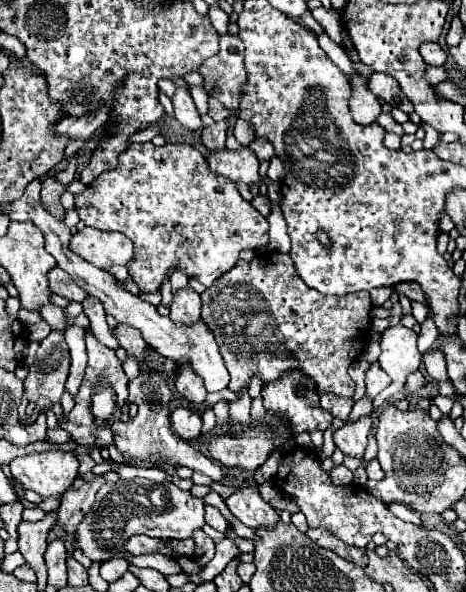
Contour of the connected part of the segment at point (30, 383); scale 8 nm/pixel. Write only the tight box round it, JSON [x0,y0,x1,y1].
[24,332,70,404]

